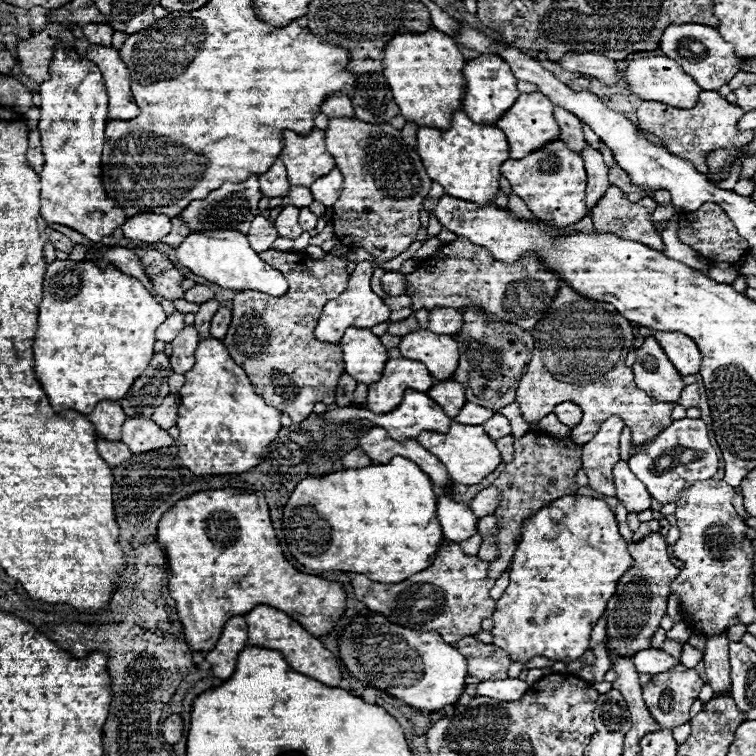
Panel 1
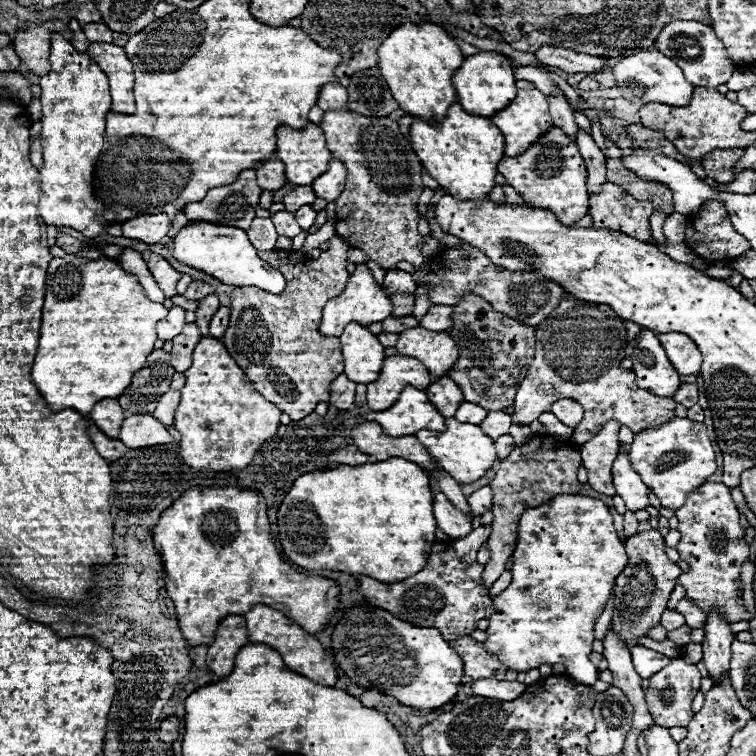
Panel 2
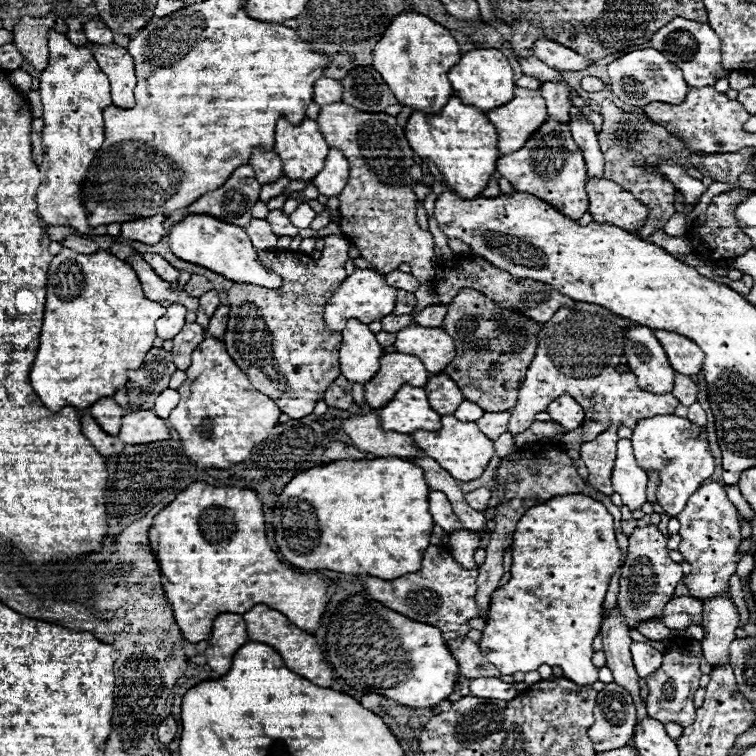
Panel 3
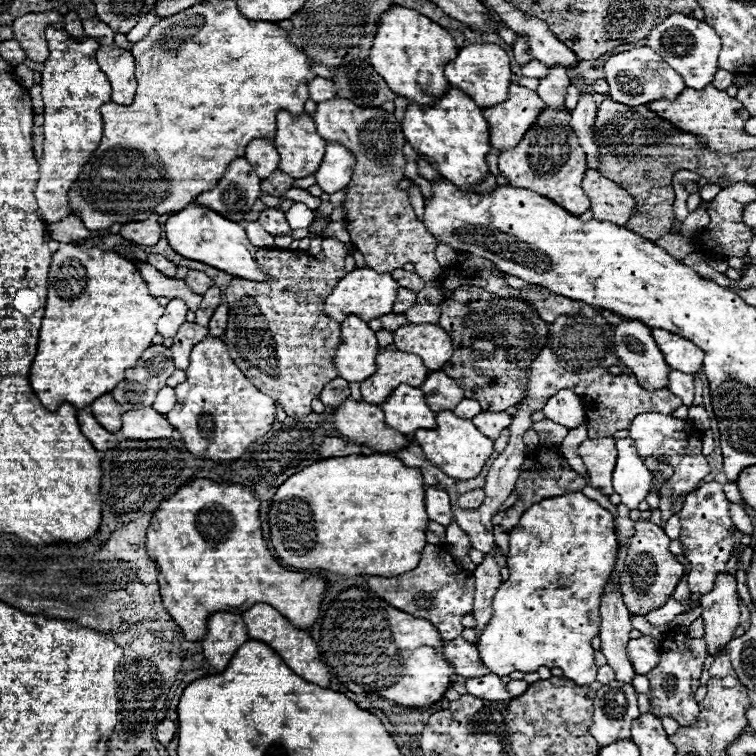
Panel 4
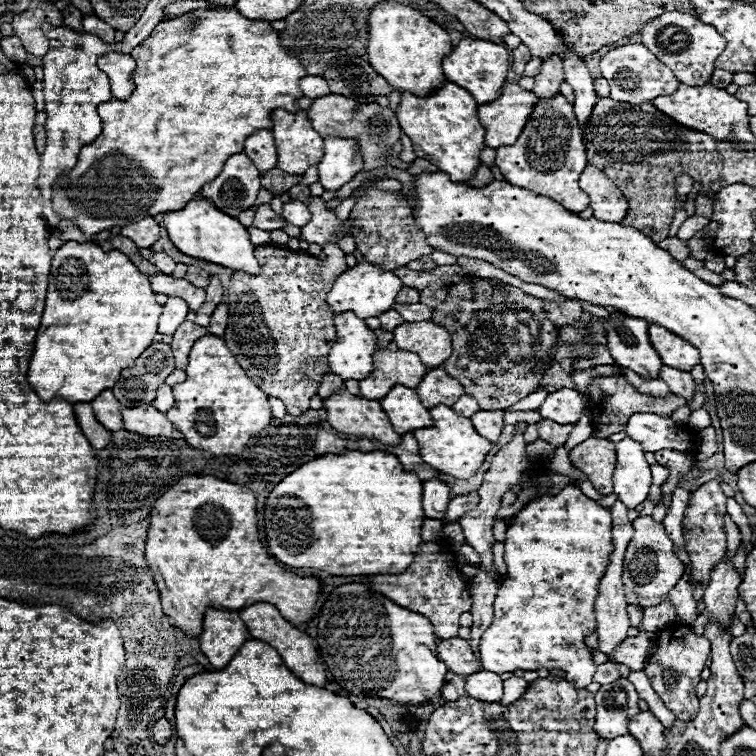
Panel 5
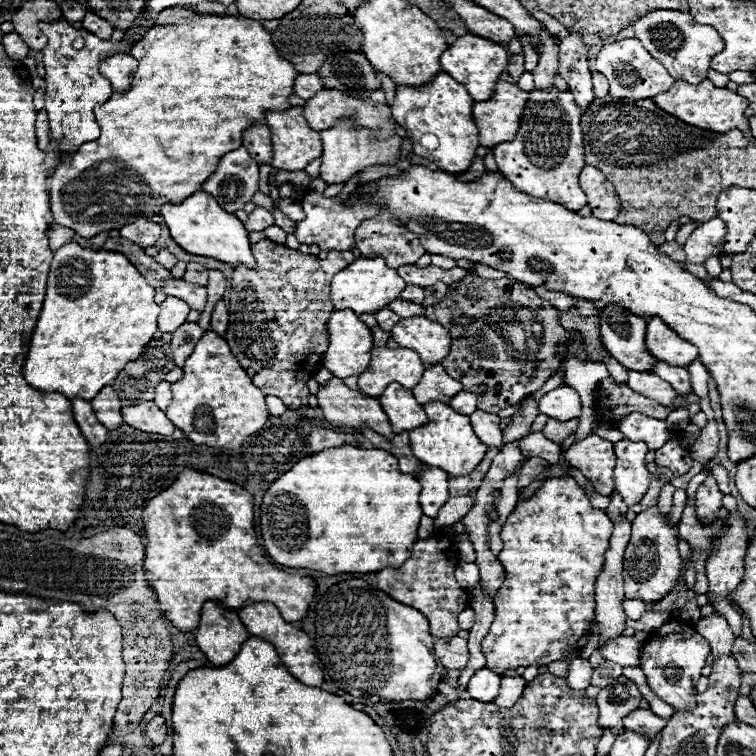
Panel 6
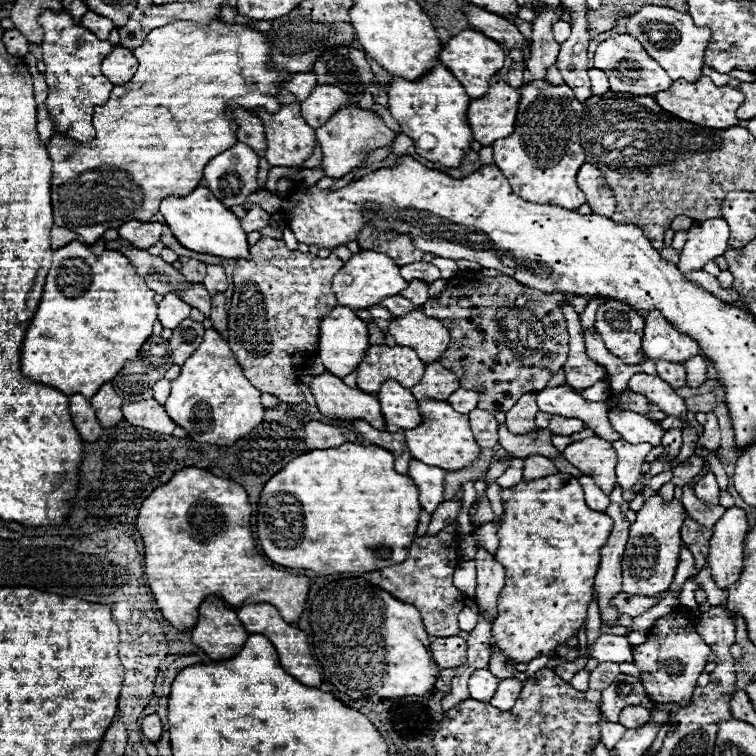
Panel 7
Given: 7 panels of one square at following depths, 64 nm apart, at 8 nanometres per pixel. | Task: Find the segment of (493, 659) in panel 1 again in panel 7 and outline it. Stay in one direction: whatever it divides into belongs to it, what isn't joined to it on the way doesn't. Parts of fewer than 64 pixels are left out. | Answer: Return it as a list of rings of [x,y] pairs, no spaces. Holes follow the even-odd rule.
[[[460,636],[432,638],[430,652],[440,668],[458,668],[466,660],[466,642]]]

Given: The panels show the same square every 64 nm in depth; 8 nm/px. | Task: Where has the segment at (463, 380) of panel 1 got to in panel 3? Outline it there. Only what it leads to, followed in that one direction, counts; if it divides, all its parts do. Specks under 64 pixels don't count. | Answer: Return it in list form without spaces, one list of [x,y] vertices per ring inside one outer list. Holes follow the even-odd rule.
[[[464,288],[458,292],[456,300],[448,304],[444,330],[454,338],[456,344],[456,358],[444,372],[456,380],[464,392],[464,398],[480,404],[484,412],[512,408],[526,370],[534,360],[540,324],[520,316],[520,312],[498,308],[498,304],[492,304],[492,300],[488,300],[484,294]]]

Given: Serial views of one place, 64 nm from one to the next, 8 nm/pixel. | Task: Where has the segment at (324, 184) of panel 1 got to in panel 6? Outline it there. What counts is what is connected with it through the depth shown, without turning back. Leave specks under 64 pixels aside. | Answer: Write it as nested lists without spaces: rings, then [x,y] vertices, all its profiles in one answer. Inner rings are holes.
[[[340,120],[334,128],[320,132],[320,138],[322,138],[322,142],[324,142],[320,178],[322,178],[328,186],[348,182],[356,172],[364,170],[366,166],[372,166],[372,164],[396,164],[396,162],[398,162],[402,138],[400,138],[400,136],[392,136],[392,138],[386,140],[386,142],[372,142],[372,140],[370,140],[370,134],[372,134],[372,130],[354,128],[352,120]]]

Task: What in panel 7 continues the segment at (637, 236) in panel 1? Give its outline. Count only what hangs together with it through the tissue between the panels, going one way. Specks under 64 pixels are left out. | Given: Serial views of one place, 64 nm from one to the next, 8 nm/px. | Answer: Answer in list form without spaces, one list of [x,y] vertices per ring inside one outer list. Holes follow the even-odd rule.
[[[586,162],[580,168],[576,180],[578,180],[580,190],[586,194],[586,202],[590,204],[592,212],[598,216],[612,218],[612,214],[616,210],[616,200],[614,200],[612,188],[606,184],[602,172],[596,166]]]

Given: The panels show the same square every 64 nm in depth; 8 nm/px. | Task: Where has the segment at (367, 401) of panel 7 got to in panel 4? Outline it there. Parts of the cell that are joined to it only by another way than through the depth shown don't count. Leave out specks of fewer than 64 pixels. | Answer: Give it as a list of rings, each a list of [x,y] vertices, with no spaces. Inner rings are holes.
[[[344,400],[334,412],[334,426],[354,444],[366,444],[376,454],[394,454],[408,448],[410,440],[384,424],[380,406]]]

